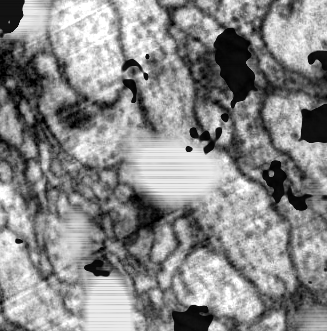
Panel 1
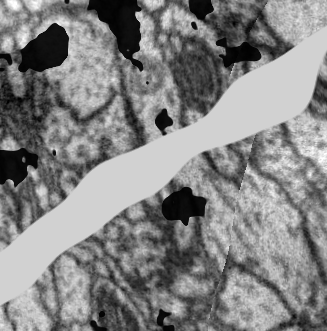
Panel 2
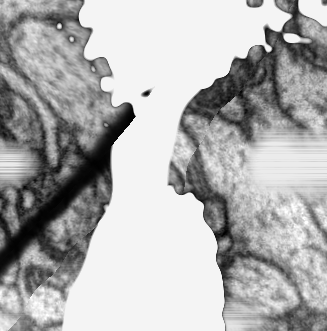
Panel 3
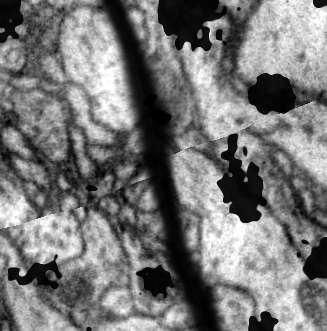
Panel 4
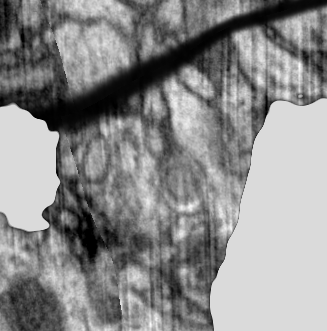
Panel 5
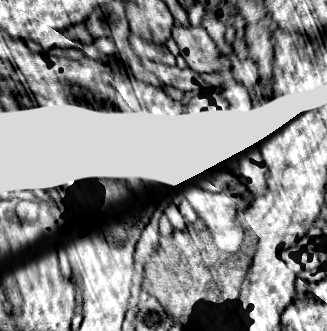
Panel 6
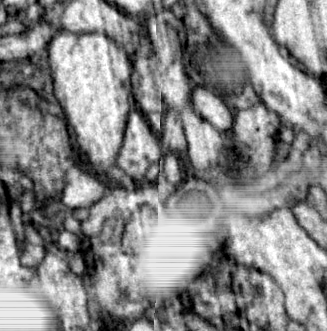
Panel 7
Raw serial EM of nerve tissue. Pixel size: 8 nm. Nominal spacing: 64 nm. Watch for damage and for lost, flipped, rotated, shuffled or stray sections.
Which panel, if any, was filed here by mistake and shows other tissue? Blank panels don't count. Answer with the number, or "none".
6

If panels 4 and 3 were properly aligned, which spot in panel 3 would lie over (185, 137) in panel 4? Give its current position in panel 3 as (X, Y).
(259, 96)

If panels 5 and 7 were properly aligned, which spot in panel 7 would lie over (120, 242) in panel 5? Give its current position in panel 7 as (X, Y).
(133, 299)

